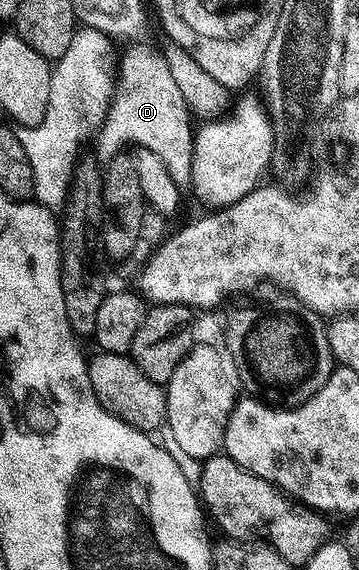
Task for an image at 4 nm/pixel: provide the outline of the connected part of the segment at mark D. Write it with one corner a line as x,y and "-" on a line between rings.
141,44
130,45
133,47
127,49
126,52
124,50
120,57
117,88
110,99
109,105
111,106
97,138
97,154
101,160
109,161
119,153
119,149
124,147
123,144
133,142
136,147
155,153
165,164
175,184
181,188
188,187
192,183
193,138
195,135
189,120
191,111
174,81
164,57
160,53
157,55
153,49
147,46
137,45

